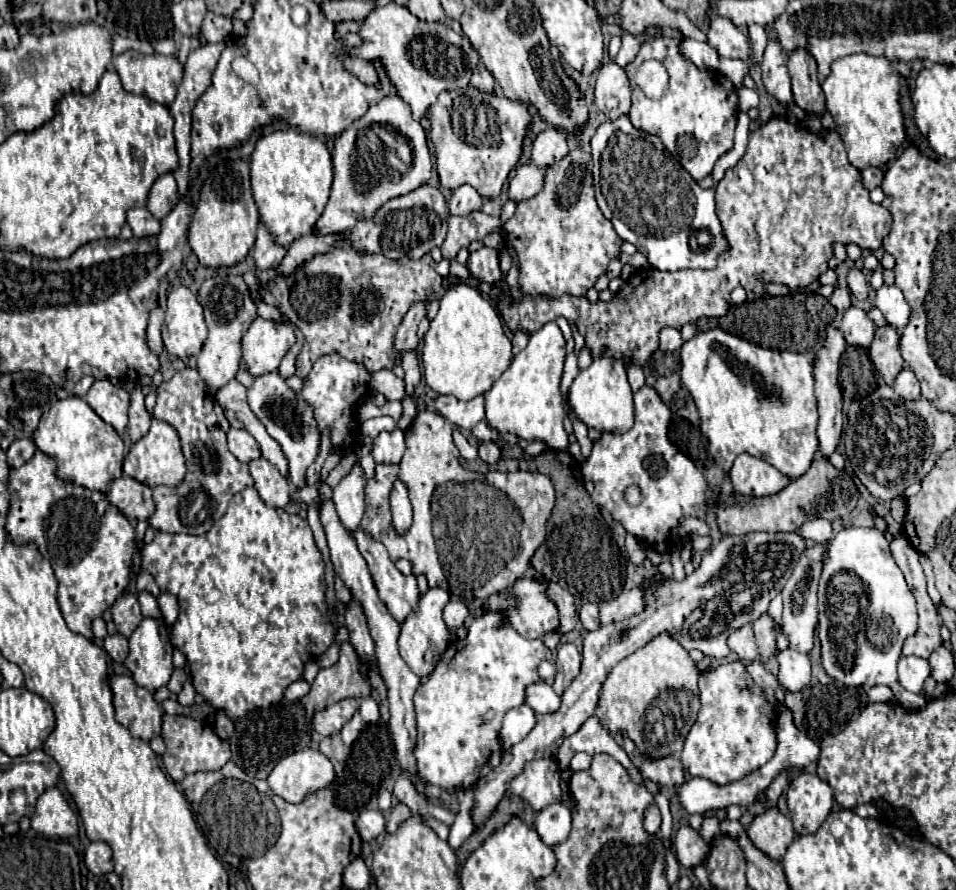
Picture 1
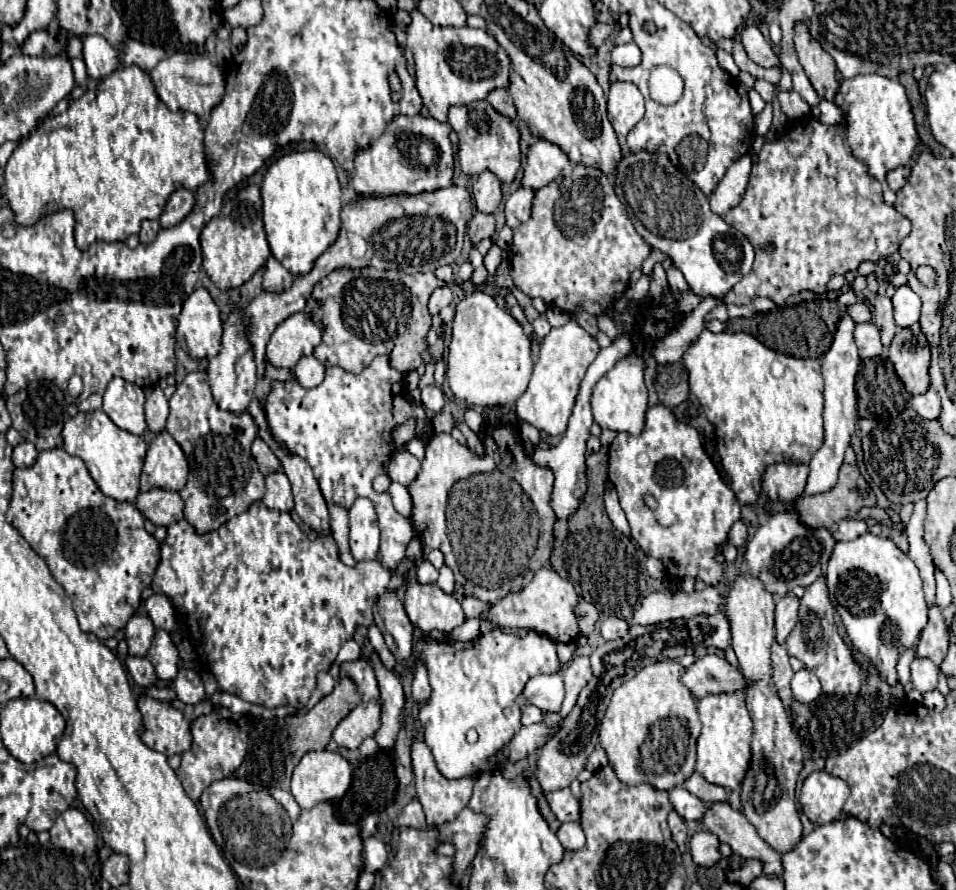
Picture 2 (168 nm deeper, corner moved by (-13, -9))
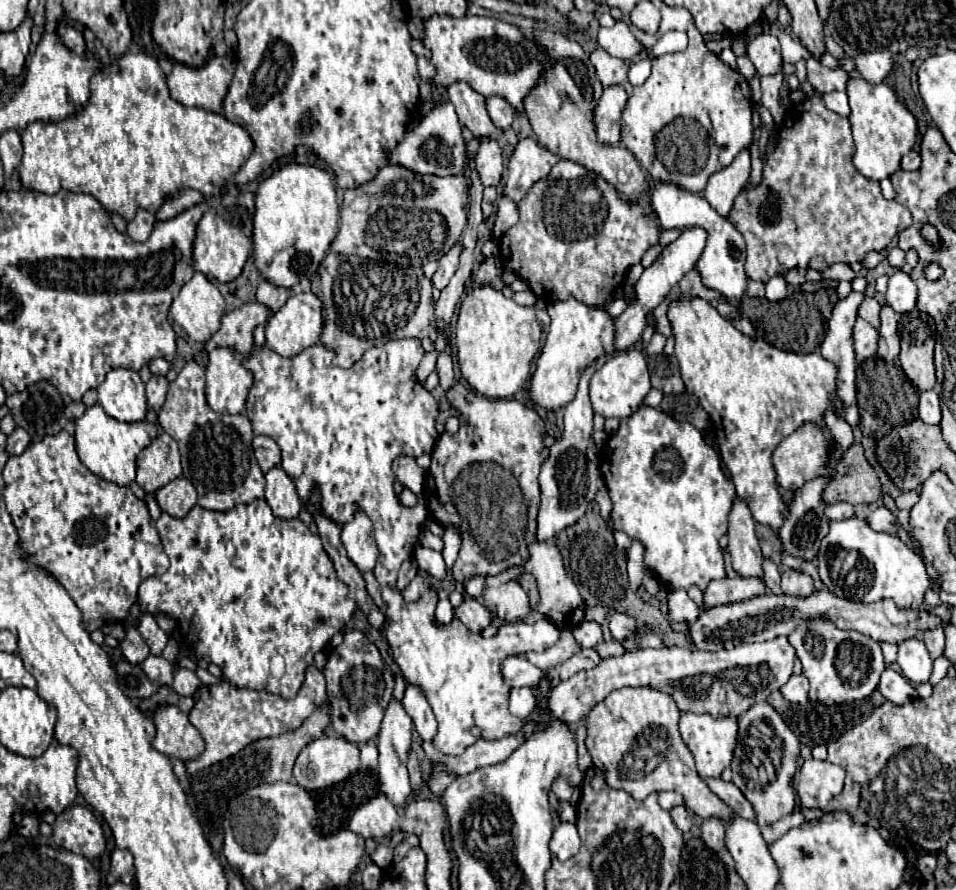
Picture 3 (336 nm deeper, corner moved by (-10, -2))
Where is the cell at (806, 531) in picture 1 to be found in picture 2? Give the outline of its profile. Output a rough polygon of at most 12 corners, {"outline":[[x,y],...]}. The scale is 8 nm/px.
{"outline":[[842,520],[832,534],[836,540],[852,540],[868,532],[864,520]]}

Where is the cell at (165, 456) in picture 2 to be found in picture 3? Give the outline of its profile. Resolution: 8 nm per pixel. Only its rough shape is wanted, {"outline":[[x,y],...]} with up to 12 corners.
{"outline":[[161,433],[137,457],[147,493],[181,477],[177,441]]}

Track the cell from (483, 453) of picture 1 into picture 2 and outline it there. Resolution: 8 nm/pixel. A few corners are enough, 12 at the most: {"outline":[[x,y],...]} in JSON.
{"outline":[[464,408],[464,422],[482,434],[484,418],[476,408]]}

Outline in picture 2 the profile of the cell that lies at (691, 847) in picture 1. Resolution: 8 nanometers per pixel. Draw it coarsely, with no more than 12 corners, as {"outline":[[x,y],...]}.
{"outline":[[696,832],[690,852],[696,864],[720,860],[720,840],[712,832]]}

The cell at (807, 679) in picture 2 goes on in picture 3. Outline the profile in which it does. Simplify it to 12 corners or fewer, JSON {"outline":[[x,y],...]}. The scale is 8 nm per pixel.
{"outline":[[791,675],[781,693],[787,701],[809,701],[809,679]]}

